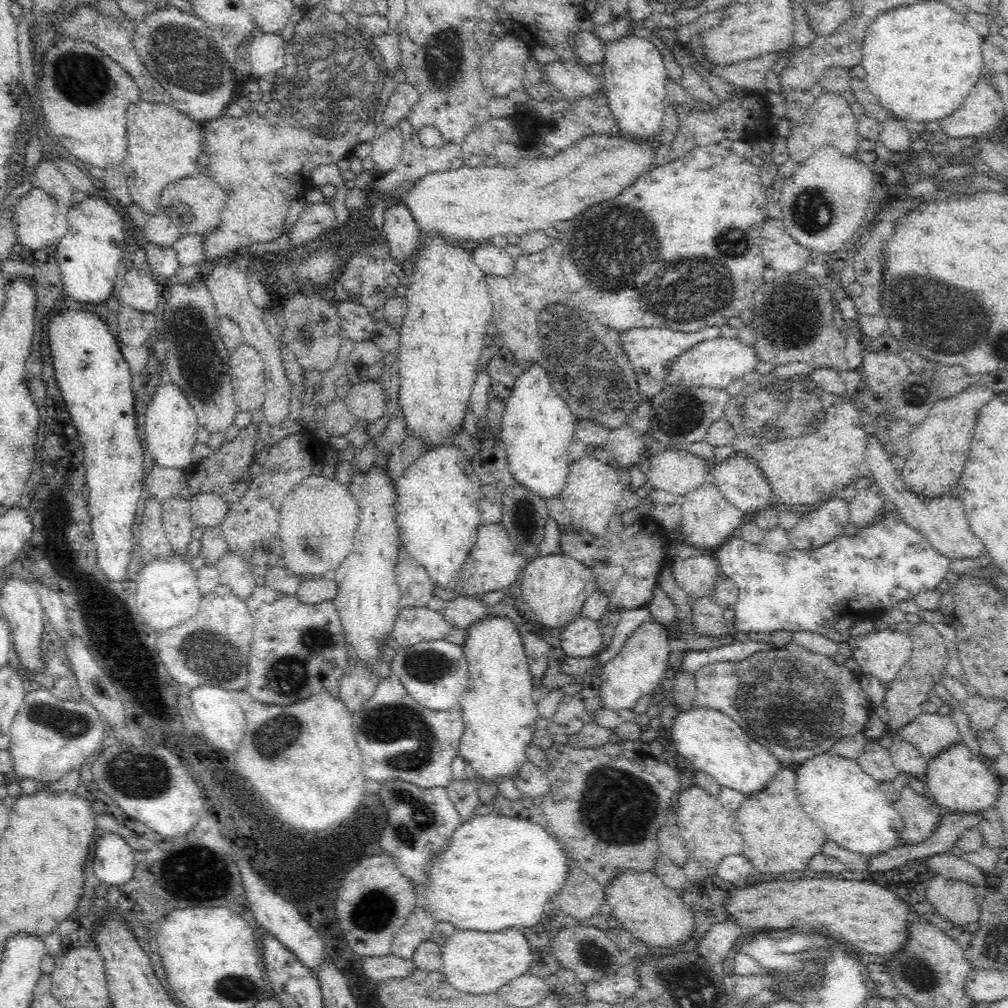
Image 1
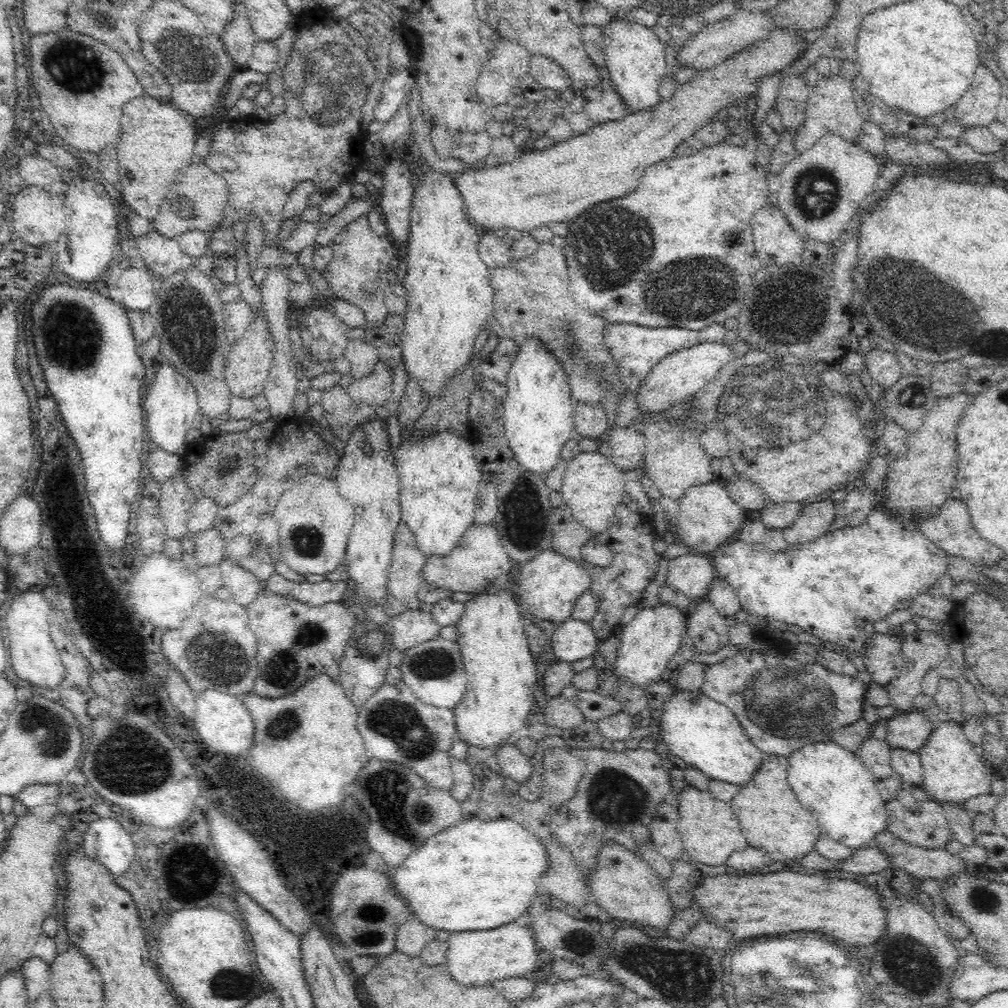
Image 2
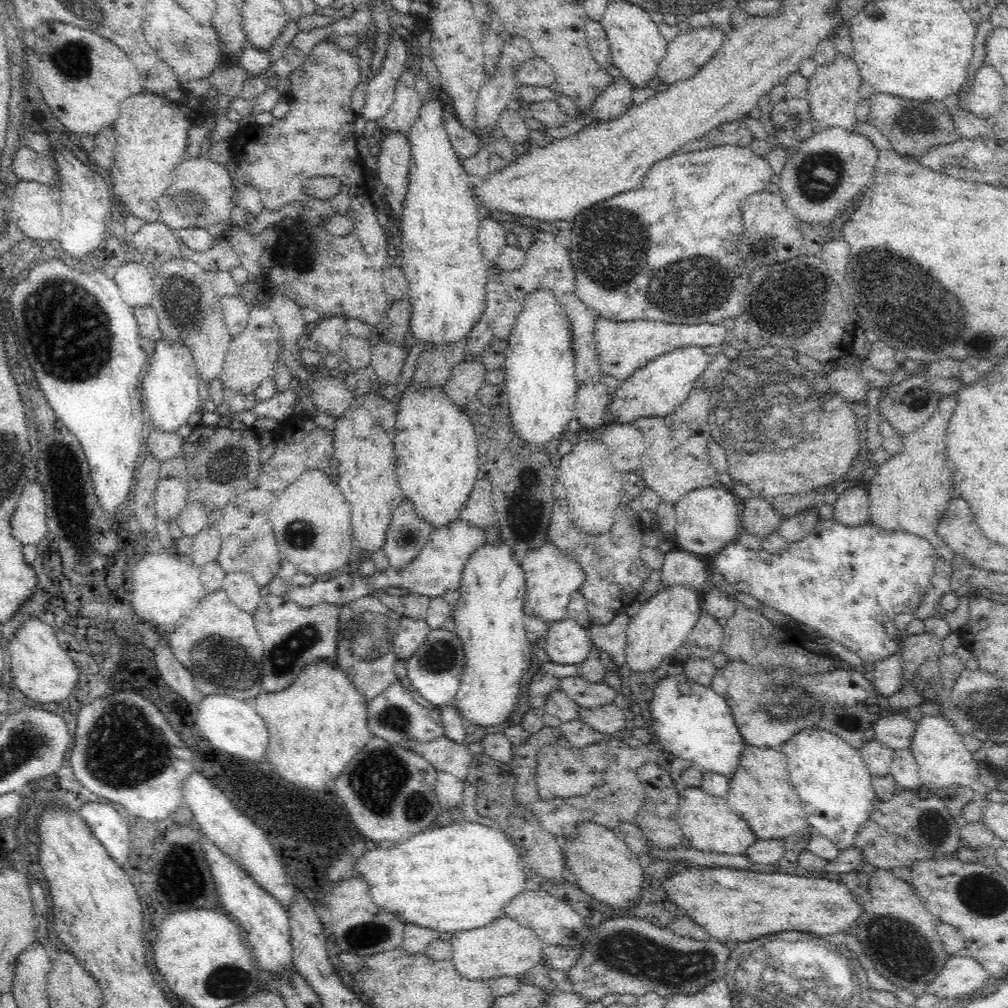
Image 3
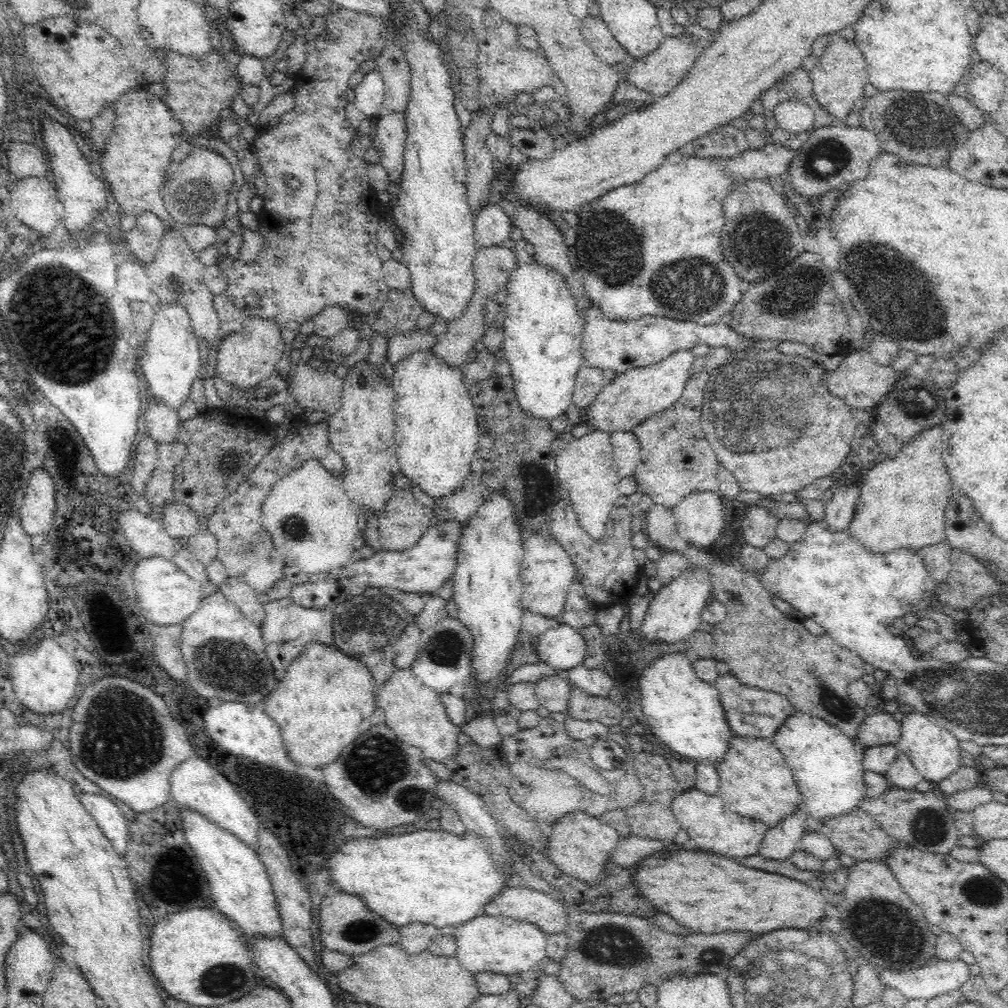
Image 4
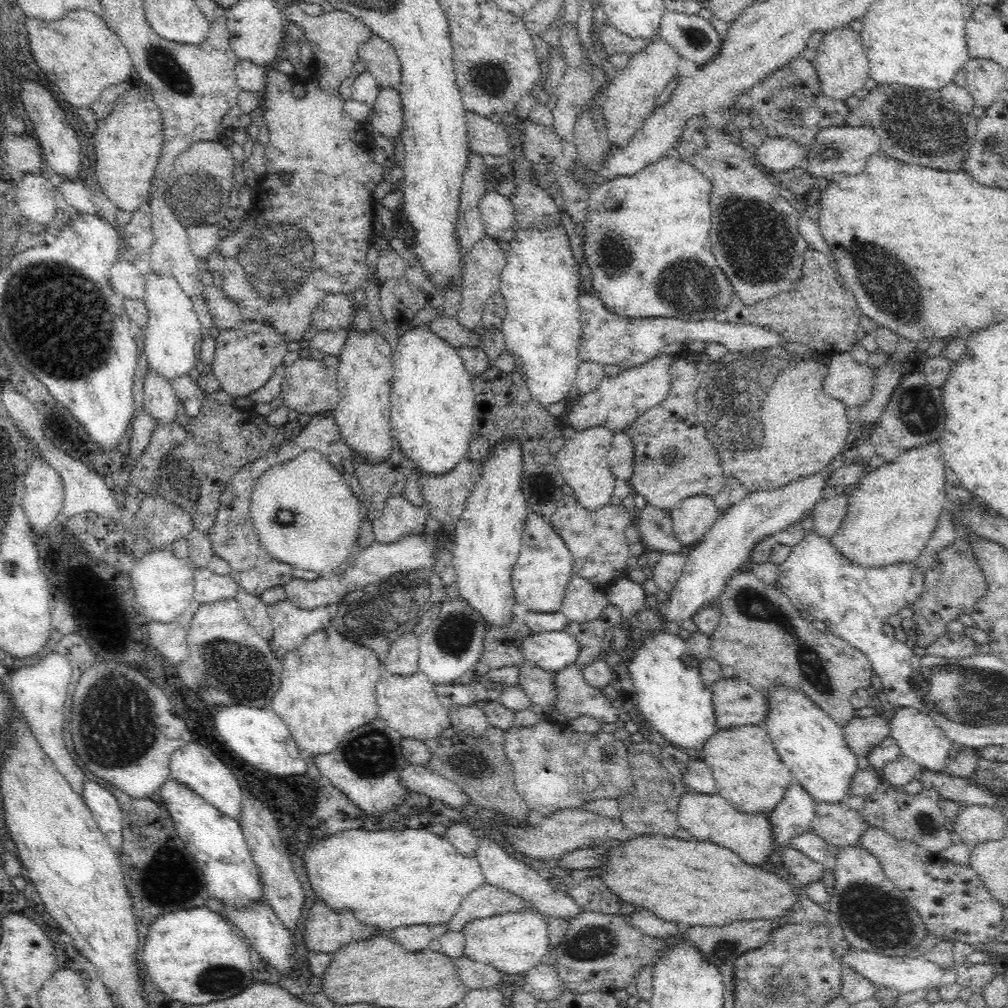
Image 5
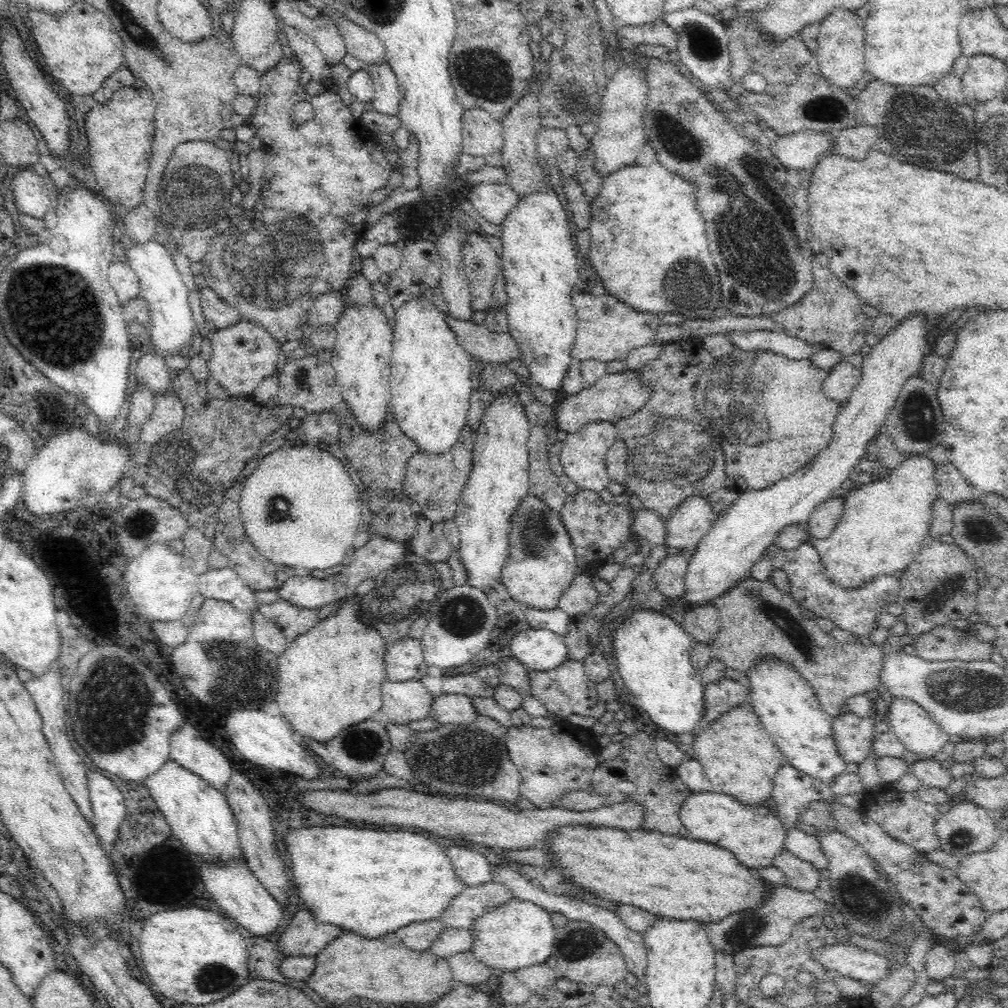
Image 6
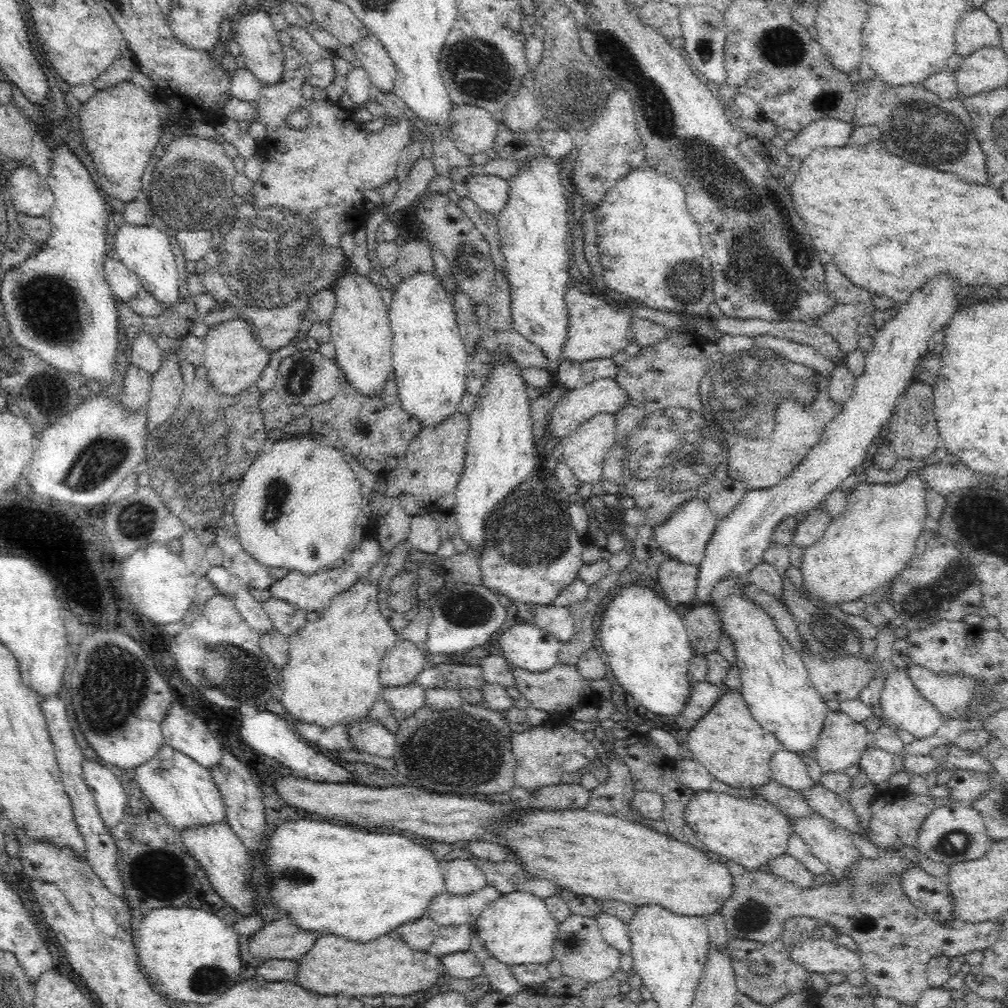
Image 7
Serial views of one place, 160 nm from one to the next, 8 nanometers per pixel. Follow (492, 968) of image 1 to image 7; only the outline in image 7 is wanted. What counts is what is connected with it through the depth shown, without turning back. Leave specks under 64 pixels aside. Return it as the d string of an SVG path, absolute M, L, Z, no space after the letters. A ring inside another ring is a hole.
M512 892L501 894L500 898L484 907L476 924L476 934L484 942L486 950L494 958L508 966L517 964L546 964L553 960L555 935L559 922L554 920L546 906L545 900L533 896L530 892Z

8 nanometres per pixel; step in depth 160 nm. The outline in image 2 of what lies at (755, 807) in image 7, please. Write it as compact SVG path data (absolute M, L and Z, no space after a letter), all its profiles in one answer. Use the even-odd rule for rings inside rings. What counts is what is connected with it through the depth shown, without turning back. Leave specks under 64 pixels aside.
M684 788L676 795L680 815L677 831L683 842L683 850L690 855L692 861L718 866L724 864L732 852L746 848L746 840L740 830L738 817L731 809L731 803L722 802L709 790L698 788Z

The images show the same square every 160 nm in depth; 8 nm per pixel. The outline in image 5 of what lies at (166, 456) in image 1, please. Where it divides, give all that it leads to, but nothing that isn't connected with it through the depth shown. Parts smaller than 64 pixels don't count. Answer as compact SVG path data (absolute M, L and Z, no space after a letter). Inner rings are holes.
M150 272L144 275L146 286L143 300L149 314L147 326L140 334L144 339L144 354L150 372L158 373L171 384L177 377L184 377L195 368L198 346L205 332L196 317L190 297L174 277Z

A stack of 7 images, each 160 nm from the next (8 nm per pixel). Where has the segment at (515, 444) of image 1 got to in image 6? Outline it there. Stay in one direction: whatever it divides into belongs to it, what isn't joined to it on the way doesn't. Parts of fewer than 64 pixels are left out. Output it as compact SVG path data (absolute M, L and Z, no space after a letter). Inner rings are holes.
M551 188L523 196L505 216L501 224L503 244L501 271L507 294L505 312L508 331L518 345L522 364L527 368L529 380L547 392L560 395L566 371L572 366L571 350L577 333L577 310L572 295L573 286L579 279L578 257L572 243L566 211Z

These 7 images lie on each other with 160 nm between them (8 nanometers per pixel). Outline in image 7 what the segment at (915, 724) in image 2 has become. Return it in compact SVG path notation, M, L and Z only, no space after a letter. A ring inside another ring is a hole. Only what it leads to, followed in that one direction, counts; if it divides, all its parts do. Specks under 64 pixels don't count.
M829 711L826 715L815 751L810 754L821 766L823 773L844 771L850 766L859 764L862 753L869 747L869 733L861 722L852 720L844 712Z

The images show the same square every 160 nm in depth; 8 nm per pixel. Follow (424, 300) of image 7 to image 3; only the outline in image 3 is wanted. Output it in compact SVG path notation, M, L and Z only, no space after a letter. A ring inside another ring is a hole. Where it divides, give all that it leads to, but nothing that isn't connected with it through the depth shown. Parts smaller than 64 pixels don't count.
M413 386L407 387L398 408L394 445L395 465L403 498L412 503L412 509L419 521L438 529L460 520L461 508L466 504L474 483L478 480L479 471L477 438L465 412L459 410L442 389L428 388L421 392Z

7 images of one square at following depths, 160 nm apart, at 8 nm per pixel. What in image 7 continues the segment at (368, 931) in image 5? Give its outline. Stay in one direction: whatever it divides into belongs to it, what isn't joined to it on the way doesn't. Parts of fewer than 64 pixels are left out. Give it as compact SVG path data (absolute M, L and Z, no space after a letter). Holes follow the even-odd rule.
M288 915L267 923L250 938L250 952L256 958L298 960L320 938L320 933L298 928Z

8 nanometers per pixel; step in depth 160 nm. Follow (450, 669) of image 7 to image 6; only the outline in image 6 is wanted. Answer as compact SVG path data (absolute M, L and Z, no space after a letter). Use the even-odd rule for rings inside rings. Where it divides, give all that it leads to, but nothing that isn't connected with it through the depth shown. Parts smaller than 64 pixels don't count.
M488 666L472 674L442 677L424 675L421 681L432 696L461 694L470 698L492 698L501 685L498 666Z

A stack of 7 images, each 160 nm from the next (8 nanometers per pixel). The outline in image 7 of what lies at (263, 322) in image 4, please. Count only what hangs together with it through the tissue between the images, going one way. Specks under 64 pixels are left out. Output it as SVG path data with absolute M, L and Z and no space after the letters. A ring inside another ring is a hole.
M240 316L214 325L203 338L208 379L211 386L224 395L233 396L251 388L270 360L271 352L255 338L250 325Z

